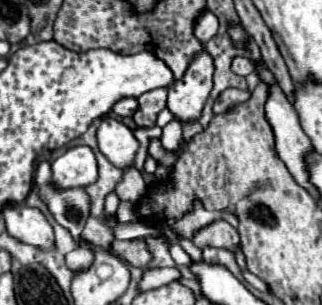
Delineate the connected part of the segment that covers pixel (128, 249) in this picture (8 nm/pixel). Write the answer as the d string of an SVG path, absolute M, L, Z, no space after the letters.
M142 238L138 240L112 240L108 252L116 254L122 262L128 262L136 268L146 268L152 260L152 254L148 252L148 246Z

